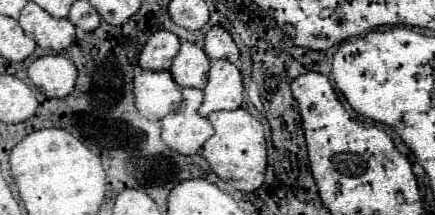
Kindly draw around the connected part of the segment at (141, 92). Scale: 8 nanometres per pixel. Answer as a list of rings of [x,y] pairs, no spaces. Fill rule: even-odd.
[[[140,70],[134,76],[134,102],[138,112],[148,120],[162,120],[182,100],[182,88],[168,70]]]

